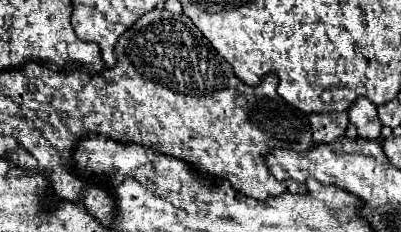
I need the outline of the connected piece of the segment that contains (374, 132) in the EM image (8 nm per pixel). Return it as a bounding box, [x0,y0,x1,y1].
[348,97,382,139]

